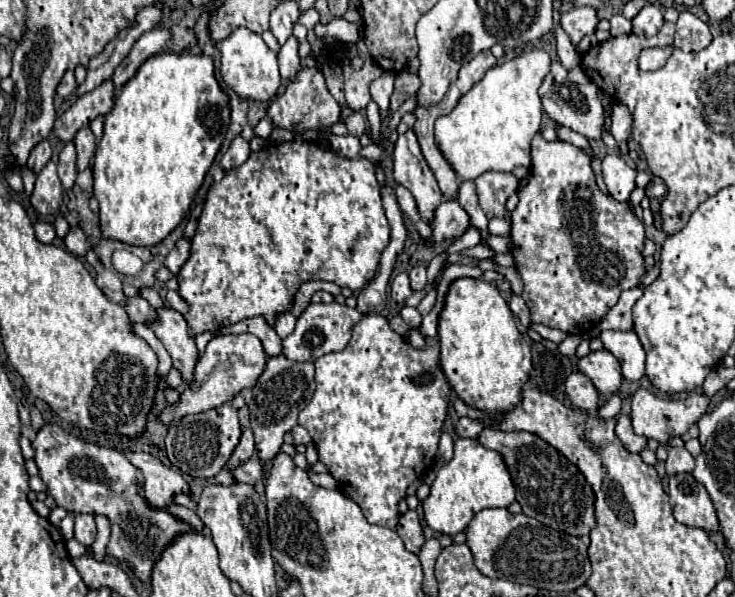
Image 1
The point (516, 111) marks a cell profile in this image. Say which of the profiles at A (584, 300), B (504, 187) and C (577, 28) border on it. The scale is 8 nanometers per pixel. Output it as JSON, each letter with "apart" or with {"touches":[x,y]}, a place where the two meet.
{"A":{"touches":[530,149]},"B":{"touches":[494,171]},"C":"apart"}

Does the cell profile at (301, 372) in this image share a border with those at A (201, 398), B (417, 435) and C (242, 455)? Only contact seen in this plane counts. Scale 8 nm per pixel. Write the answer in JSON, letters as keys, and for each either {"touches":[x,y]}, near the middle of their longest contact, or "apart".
{"A":{"touches":[260,374]},"B":{"touches":[313,392]},"C":{"touches":[253,436]}}

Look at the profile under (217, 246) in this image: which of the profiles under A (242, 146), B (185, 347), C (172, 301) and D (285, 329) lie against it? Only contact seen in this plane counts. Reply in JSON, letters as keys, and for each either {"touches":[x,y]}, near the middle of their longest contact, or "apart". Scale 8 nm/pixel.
{"A":{"touches":[241,165]},"B":{"touches":[188,325]},"C":{"touches":[185,300]},"D":{"touches":[278,314]}}

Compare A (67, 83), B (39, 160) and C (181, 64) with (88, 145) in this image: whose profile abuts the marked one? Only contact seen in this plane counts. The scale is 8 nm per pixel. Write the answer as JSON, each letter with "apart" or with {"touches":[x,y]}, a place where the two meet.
{"A":"apart","B":"apart","C":{"touches":[94,155]}}

